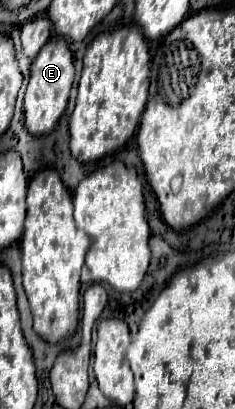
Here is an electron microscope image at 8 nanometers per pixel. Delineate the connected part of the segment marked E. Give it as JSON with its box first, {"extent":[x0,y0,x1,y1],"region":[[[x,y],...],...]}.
{"extent":[23,36,75,134],"region":[[[61,36],[49,38],[49,46],[45,46],[45,50],[41,50],[41,54],[37,54],[37,58],[31,62],[31,76],[29,76],[29,84],[27,84],[25,100],[23,100],[27,130],[31,130],[33,134],[47,134],[55,128],[57,120],[67,108],[73,76],[75,76],[73,52],[67,40]]]}

